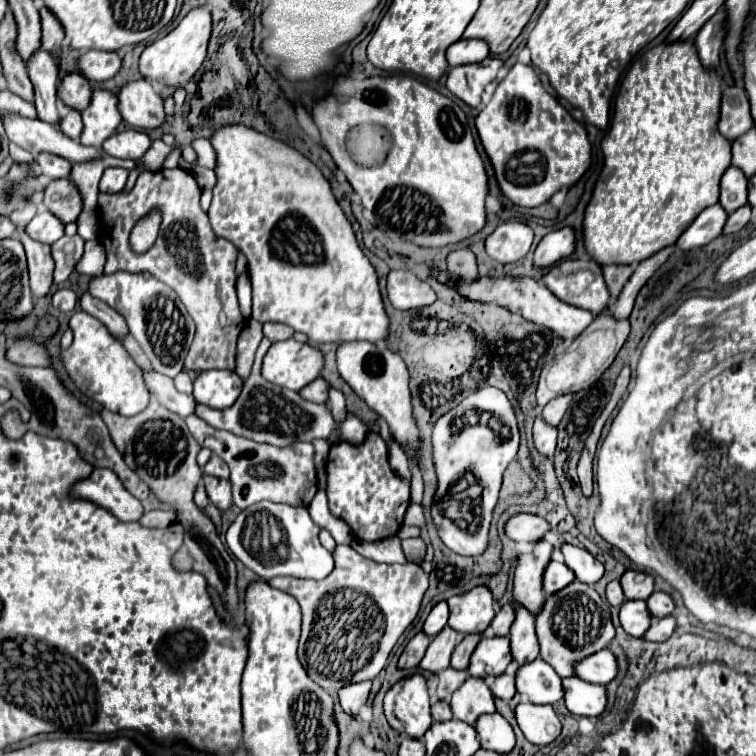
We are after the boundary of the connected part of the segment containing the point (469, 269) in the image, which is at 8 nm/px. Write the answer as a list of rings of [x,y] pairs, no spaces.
[[[455,249],[447,255],[447,269],[453,275],[459,275],[463,279],[475,279],[477,273],[477,261],[471,249]]]

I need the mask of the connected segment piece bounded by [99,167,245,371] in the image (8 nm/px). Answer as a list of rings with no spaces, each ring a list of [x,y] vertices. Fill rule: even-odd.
[[[179,167],[143,171],[131,193],[101,193],[99,241],[107,251],[105,273],[115,273],[121,269],[129,273],[149,271],[159,281],[175,289],[175,293],[179,295],[197,325],[193,345],[185,359],[185,369],[235,371],[237,337],[245,327],[245,317],[239,311],[237,293],[233,287],[237,249],[233,243],[229,243],[227,239],[219,239],[213,233],[207,213],[199,207],[199,197],[201,189],[197,187],[193,175]],[[153,209],[161,211],[157,241],[145,253],[135,253],[129,245],[131,229]]]

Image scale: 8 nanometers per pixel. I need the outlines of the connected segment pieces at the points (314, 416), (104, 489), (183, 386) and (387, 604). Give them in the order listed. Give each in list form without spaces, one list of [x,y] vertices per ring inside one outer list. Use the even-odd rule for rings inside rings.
[[[263,339],[257,349],[257,355],[255,355],[251,375],[245,379],[245,387],[243,387],[239,399],[235,401],[235,405],[231,405],[229,409],[221,409],[221,411],[211,409],[207,405],[197,405],[195,413],[205,423],[209,423],[217,429],[225,429],[239,437],[245,437],[245,439],[251,439],[257,443],[269,443],[275,447],[291,447],[299,441],[329,439],[329,435],[333,431],[333,415],[331,415],[331,409],[327,403],[321,403],[321,405],[311,403],[295,391],[269,383],[261,375],[261,363],[263,363],[263,357],[269,347],[271,347],[271,341]]]
[[[95,469],[85,481],[79,481],[75,487],[73,487],[73,495],[75,497],[83,497],[83,499],[89,499],[105,509],[109,509],[113,515],[117,515],[121,521],[139,521],[145,513],[143,505],[139,499],[135,499],[123,485],[121,485],[121,479],[111,471],[111,469]]]
[[[181,371],[181,373],[175,377],[175,387],[177,387],[177,391],[181,391],[181,393],[191,393],[191,391],[193,391],[193,381],[191,381],[191,377],[189,377],[185,371]]]
[[[339,545],[333,557],[335,557],[335,569],[323,581],[275,577],[269,581],[269,585],[293,595],[299,601],[299,605],[303,609],[299,661],[315,683],[319,683],[323,689],[327,689],[329,693],[335,695],[345,685],[375,679],[381,673],[381,669],[387,665],[387,657],[389,657],[391,649],[395,647],[397,639],[413,623],[413,619],[419,613],[423,595],[427,591],[427,573],[415,563],[411,563],[411,565],[375,563],[371,559],[365,559],[357,551],[353,551],[353,547],[349,547],[349,545]],[[325,597],[339,599],[339,605],[333,605],[333,609],[329,611],[329,617],[321,619],[319,605],[325,601]]]

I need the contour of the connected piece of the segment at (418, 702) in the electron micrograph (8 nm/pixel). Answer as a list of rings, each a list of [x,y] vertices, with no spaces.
[[[415,673],[393,685],[385,695],[385,717],[397,733],[423,739],[433,725],[425,677]]]

